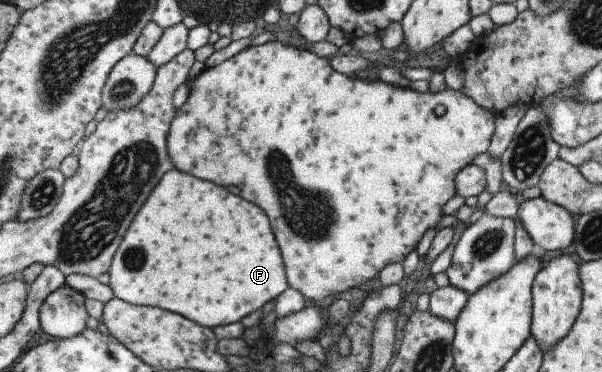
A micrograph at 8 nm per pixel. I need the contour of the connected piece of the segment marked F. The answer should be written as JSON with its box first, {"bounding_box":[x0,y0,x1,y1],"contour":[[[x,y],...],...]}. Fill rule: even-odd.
{"bounding_box":[109,169,288,329],"contour":[[[171,169],[169,173],[165,173],[164,175],[165,177],[161,177],[160,180],[161,185],[157,185],[153,189],[153,194],[137,215],[136,220],[133,221],[131,228],[125,235],[123,243],[121,243],[119,251],[117,251],[112,269],[109,271],[109,285],[113,289],[116,297],[134,305],[159,307],[164,311],[166,310],[176,315],[181,315],[181,317],[185,317],[185,319],[189,319],[189,321],[193,321],[197,325],[211,329],[241,321],[243,317],[262,308],[265,303],[271,301],[271,299],[276,299],[285,291],[288,286],[285,278],[283,259],[281,259],[279,247],[275,245],[275,237],[273,237],[273,233],[269,229],[267,215],[261,213],[261,209],[257,205],[251,205],[249,201],[243,201],[237,195],[231,195],[222,186],[203,179],[196,179],[177,169]]]}

